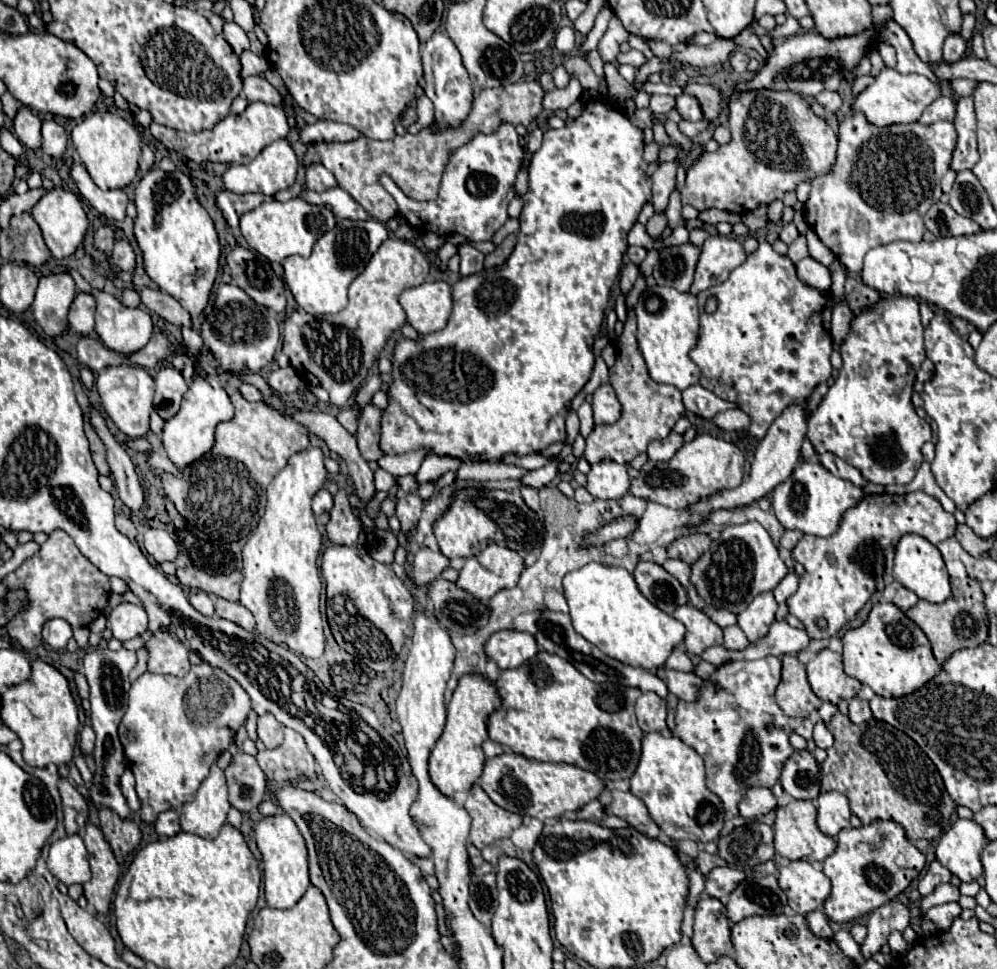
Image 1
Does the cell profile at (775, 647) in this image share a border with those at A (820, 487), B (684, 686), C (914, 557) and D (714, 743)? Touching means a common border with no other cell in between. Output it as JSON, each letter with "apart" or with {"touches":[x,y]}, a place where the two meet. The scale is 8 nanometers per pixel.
{"A":"apart","B":"apart","C":"apart","D":{"touches":[773,655]}}

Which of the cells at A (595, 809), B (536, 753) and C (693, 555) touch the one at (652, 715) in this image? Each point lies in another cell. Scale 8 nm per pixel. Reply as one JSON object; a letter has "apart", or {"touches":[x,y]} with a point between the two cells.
{"A":"apart","B":{"touches":[636,716]},"C":"apart"}

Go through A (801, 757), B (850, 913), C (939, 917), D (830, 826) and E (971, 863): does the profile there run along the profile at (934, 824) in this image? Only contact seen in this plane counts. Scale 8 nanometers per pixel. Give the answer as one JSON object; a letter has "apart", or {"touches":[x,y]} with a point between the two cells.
{"A":{"touches":[819,778]},"B":{"touches":[896,823]},"C":"apart","D":{"touches":[840,793]},"E":{"touches":[944,832]}}

